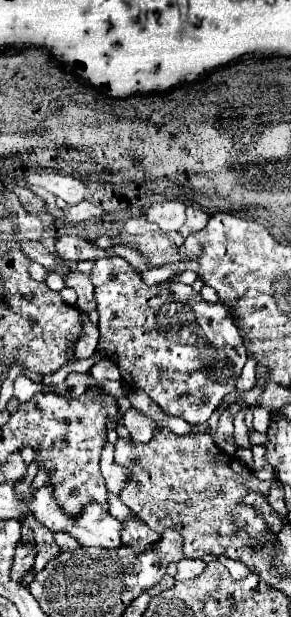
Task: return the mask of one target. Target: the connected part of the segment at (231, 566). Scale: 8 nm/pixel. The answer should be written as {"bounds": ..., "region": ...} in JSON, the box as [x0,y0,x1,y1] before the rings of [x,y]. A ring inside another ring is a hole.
{"bounds":[220,556,254,580],"region":[[[222,556],[222,558],[220,558],[220,562],[228,568],[228,572],[230,572],[232,580],[242,580],[242,578],[246,578],[246,576],[254,574],[246,564],[242,564],[242,562],[238,562],[238,560],[230,560],[230,558]]]}

